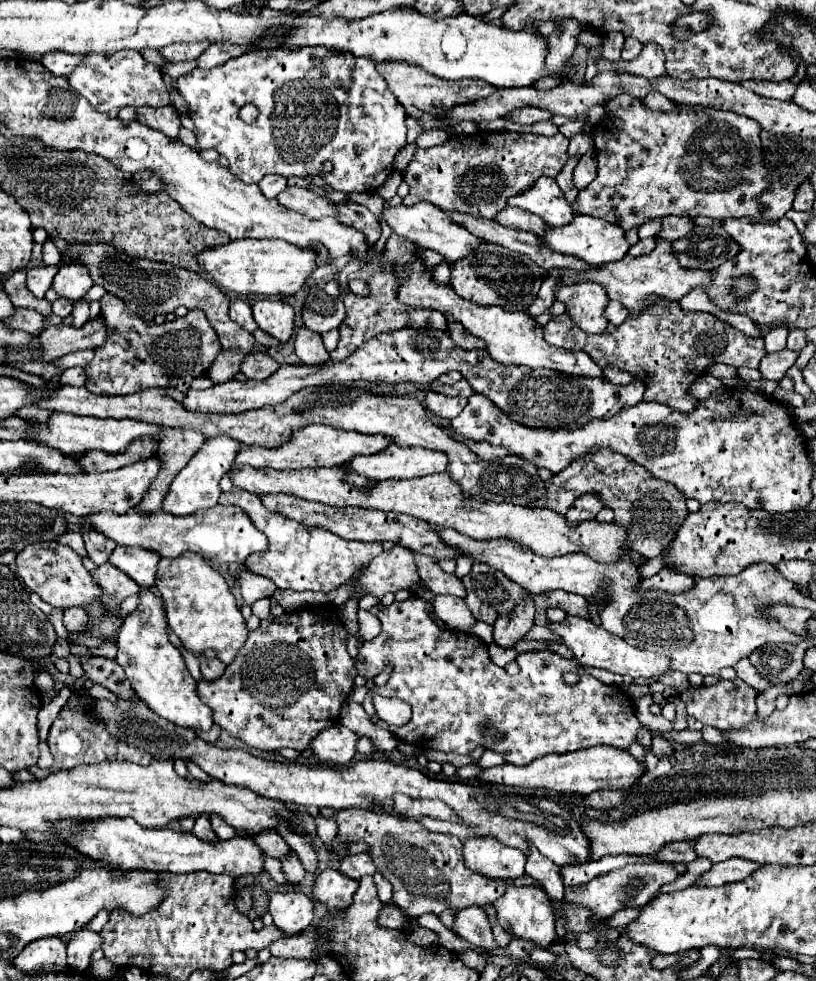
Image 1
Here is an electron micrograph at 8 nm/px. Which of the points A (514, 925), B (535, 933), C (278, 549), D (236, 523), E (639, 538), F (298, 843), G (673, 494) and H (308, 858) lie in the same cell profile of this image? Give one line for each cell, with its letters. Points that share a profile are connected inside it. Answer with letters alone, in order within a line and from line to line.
A B
C
D
E G
F H

